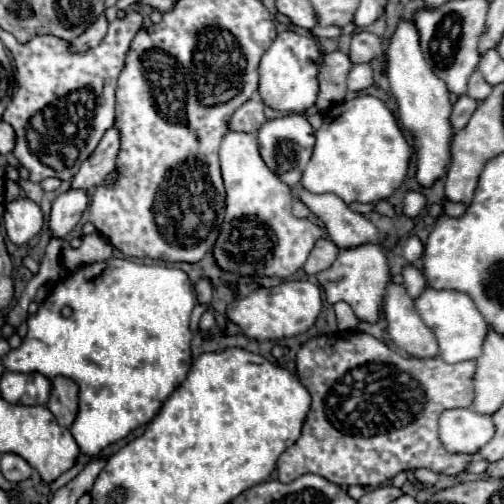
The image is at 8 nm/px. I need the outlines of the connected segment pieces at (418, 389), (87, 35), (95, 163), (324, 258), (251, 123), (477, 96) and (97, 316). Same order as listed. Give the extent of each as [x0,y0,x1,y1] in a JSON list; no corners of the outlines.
[[277,333,475,487],[71,15,107,51],[71,129,119,189],[303,239,339,275],[229,99,265,133],[467,71,491,101],[1,257,195,459]]

